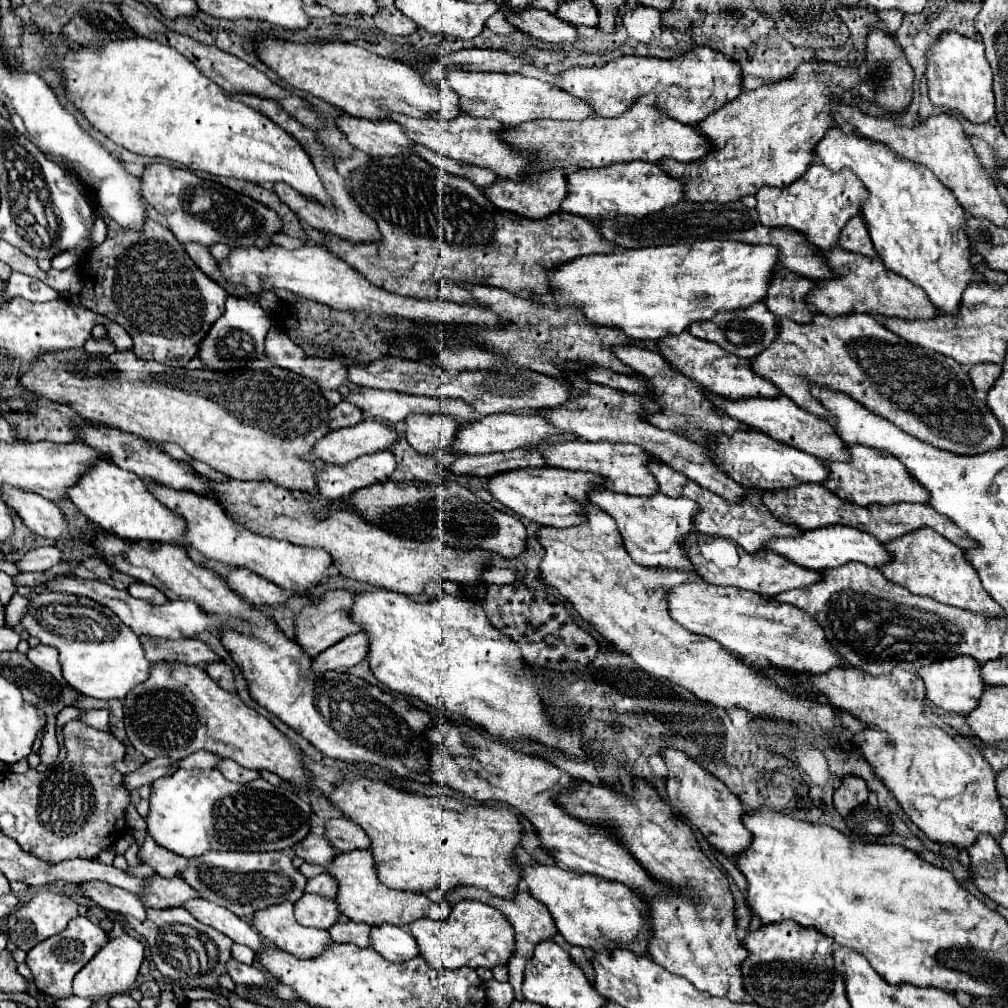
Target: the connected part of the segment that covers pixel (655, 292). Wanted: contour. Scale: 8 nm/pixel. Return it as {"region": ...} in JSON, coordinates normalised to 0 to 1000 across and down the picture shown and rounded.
{"region":[[[696,238],[688,242],[645,244],[607,252],[585,252],[571,256],[546,272],[546,284],[554,304],[575,304],[585,319],[609,323],[629,337],[655,337],[663,331],[683,327],[687,319],[704,317],[710,310],[732,308],[760,298],[760,288],[772,266],[770,244],[740,244],[736,240]]]}

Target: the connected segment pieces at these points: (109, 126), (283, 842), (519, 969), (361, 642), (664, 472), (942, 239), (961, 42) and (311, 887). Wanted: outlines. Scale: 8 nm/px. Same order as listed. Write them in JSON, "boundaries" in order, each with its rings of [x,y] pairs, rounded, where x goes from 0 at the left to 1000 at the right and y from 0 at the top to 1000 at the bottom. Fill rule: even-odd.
{"boundaries":[[[[129,38],[129,40],[113,40],[113,42],[103,42],[103,48],[101,50],[93,50],[93,48],[79,48],[79,50],[71,50],[65,54],[63,60],[58,62],[58,65],[63,67],[65,71],[65,77],[63,77],[63,85],[65,85],[65,93],[67,97],[73,101],[73,105],[77,109],[83,111],[85,119],[99,131],[103,131],[111,141],[115,141],[117,145],[133,151],[133,153],[141,153],[141,155],[157,155],[157,157],[167,157],[167,159],[173,159],[173,161],[179,161],[183,163],[185,167],[188,169],[198,169],[198,171],[206,171],[206,173],[214,173],[214,175],[228,175],[228,177],[238,177],[238,179],[244,179],[244,181],[250,181],[250,183],[274,183],[274,181],[282,181],[286,185],[290,185],[294,190],[302,192],[304,196],[310,196],[321,204],[331,204],[331,198],[327,196],[327,192],[323,190],[317,175],[315,175],[315,169],[310,161],[310,157],[306,155],[304,147],[288,133],[284,133],[284,129],[280,129],[278,125],[274,125],[268,117],[264,117],[260,111],[240,103],[238,99],[226,95],[222,91],[220,85],[216,85],[212,79],[204,77],[185,56],[181,56],[177,50],[165,46],[165,44],[159,44],[155,40],[147,40],[147,38]]],[[[177,764],[169,772],[151,778],[147,827],[163,841],[185,849],[200,849],[208,843],[280,845],[308,827],[308,798],[288,780],[270,780],[256,772],[250,778],[224,774],[218,764]]],[[[520,875],[516,877],[516,883],[514,883],[514,887],[510,889],[510,893],[500,893],[500,891],[494,891],[494,889],[488,889],[488,887],[484,887],[484,885],[480,885],[480,883],[470,883],[470,881],[454,881],[454,883],[450,883],[450,885],[446,885],[446,887],[440,889],[440,893],[442,893],[444,897],[454,895],[456,891],[472,891],[472,893],[478,893],[478,895],[482,895],[482,897],[494,901],[494,903],[506,913],[506,917],[510,919],[510,923],[512,923],[512,946],[510,946],[510,950],[506,950],[506,956],[504,956],[504,966],[506,966],[506,972],[504,972],[504,974],[506,974],[508,980],[510,980],[510,990],[512,990],[512,992],[520,992],[520,990],[518,990],[518,970],[520,970],[522,954],[526,954],[526,950],[528,950],[528,946],[530,946],[530,938],[532,938],[534,935],[546,933],[546,931],[550,931],[550,927],[552,927],[552,923],[550,923],[550,913],[546,911],[546,905],[542,903],[542,899],[538,899],[538,895],[534,895],[534,893],[522,883]]],[[[355,627],[349,631],[343,631],[341,635],[337,635],[335,639],[327,641],[325,645],[317,647],[312,653],[312,665],[313,667],[323,667],[323,665],[333,665],[333,667],[341,667],[347,661],[357,659],[363,651],[365,651],[365,629],[363,627]]],[[[647,458],[645,460],[645,468],[653,474],[657,490],[671,494],[671,488],[673,488],[673,492],[687,494],[688,498],[694,500],[696,506],[694,506],[694,510],[688,516],[688,524],[692,528],[704,530],[704,532],[714,532],[714,534],[724,534],[726,538],[732,538],[732,542],[736,542],[742,550],[758,546],[760,538],[766,536],[766,534],[782,534],[782,532],[786,532],[786,534],[790,532],[792,534],[792,530],[796,528],[796,524],[792,524],[788,520],[778,520],[774,516],[770,516],[768,510],[764,510],[764,506],[758,504],[754,492],[742,492],[740,496],[736,496],[732,500],[722,500],[712,490],[708,490],[708,488],[692,482],[688,476],[681,474],[679,470],[673,470],[673,468],[665,466],[665,462],[661,462],[657,458]],[[671,478],[673,478],[673,484],[671,484]]],[[[827,125],[827,129],[821,129],[821,133],[812,141],[810,155],[823,169],[831,171],[835,167],[843,167],[855,179],[857,187],[863,190],[863,196],[855,202],[855,214],[859,218],[859,224],[871,254],[881,264],[881,268],[913,284],[935,312],[946,312],[954,306],[952,304],[954,290],[964,280],[978,280],[978,276],[970,272],[962,260],[964,248],[962,248],[962,236],[958,232],[958,210],[954,208],[946,192],[921,167],[907,163],[899,157],[893,157],[885,153],[879,145],[873,145],[849,131],[837,133],[833,131],[831,125]]],[[[948,32],[933,36],[933,42],[923,48],[921,58],[921,95],[927,105],[950,109],[964,123],[976,123],[986,117],[986,91],[984,91],[984,69],[976,56],[972,40],[958,38]]],[[[321,863],[319,867],[306,873],[304,885],[312,885],[312,887],[317,887],[317,889],[323,889],[323,891],[333,891],[335,873],[325,863]]]]}

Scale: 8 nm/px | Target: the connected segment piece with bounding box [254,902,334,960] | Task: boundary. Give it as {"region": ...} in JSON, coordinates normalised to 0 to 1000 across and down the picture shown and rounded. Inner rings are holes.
{"region":[[[288,895],[266,899],[254,905],[252,919],[278,942],[300,952],[319,948],[319,944],[331,937],[325,923],[304,921],[296,917],[292,911],[292,897]]]}

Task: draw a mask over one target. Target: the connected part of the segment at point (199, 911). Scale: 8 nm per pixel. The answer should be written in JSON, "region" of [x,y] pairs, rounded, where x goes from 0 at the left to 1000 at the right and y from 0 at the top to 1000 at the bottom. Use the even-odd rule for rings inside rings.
{"region":[[[200,891],[188,893],[187,897],[183,897],[183,901],[187,905],[190,905],[192,911],[196,911],[198,915],[202,915],[202,917],[214,921],[216,925],[220,925],[222,929],[226,929],[230,935],[242,937],[242,938],[250,940],[254,946],[258,946],[262,942],[262,935],[260,935],[258,927],[248,917],[238,913],[234,907],[230,907],[228,903],[224,903],[216,897],[204,895]]]}

